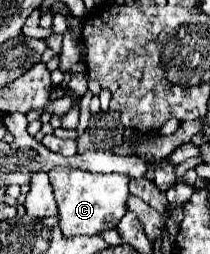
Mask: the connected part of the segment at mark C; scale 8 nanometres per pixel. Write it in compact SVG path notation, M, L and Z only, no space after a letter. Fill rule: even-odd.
M57 166L47 172L51 186L57 194L57 208L59 208L59 222L61 232L65 236L79 236L79 234L99 234L101 230L109 230L123 218L125 204L127 204L127 184L129 176L123 174L93 174L77 168Z

